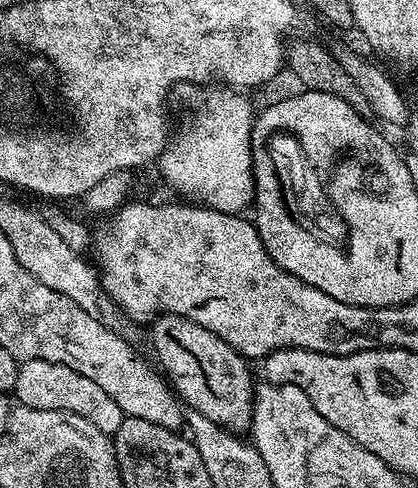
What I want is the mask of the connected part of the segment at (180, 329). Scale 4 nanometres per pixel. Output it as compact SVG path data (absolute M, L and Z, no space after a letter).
M158 316L151 321L151 328L152 348L160 359L159 367L177 397L182 398L191 411L205 415L226 431L247 433L252 427L254 395L254 379L248 369L249 361L222 342L218 334L181 316Z

